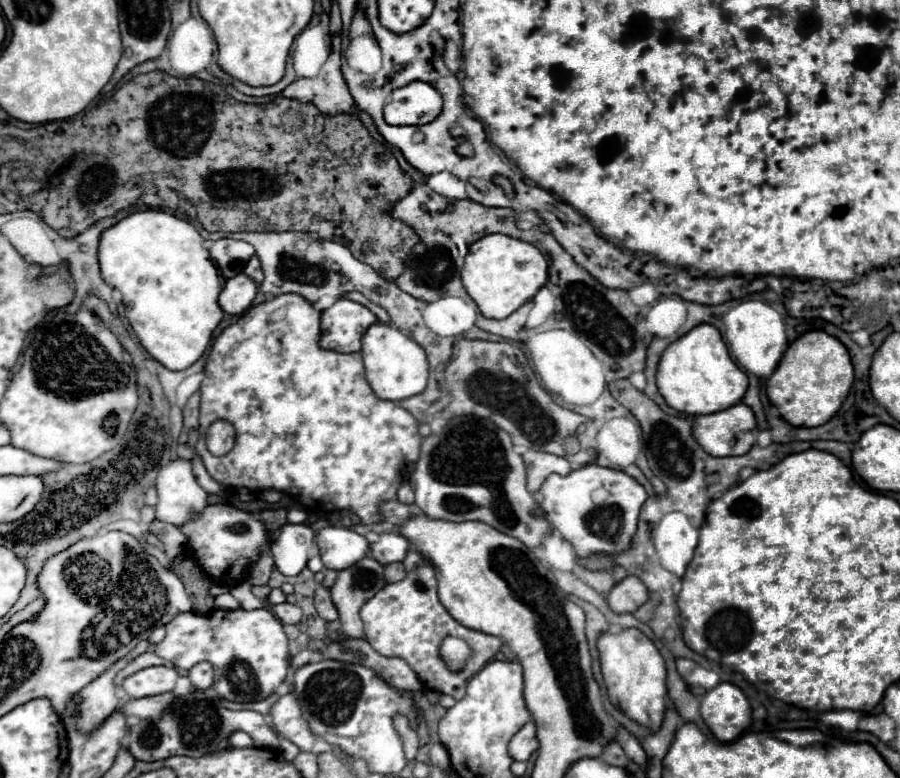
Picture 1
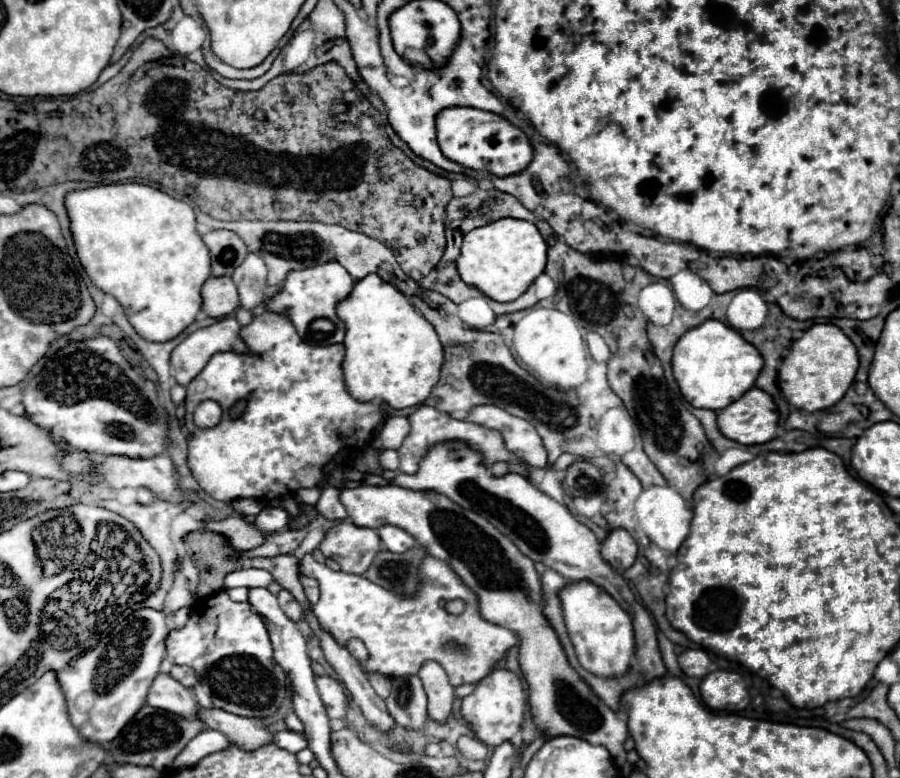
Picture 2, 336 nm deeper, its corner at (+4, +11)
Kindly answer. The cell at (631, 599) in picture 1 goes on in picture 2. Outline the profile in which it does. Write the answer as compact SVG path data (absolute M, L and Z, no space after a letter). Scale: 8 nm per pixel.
M611 530L601 546L601 556L617 572L625 572L637 558L637 544L627 530Z

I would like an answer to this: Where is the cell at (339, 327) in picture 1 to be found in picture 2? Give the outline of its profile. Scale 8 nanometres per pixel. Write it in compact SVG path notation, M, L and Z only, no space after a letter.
M327 262L323 266L295 270L287 276L283 290L269 300L267 308L289 316L293 326L297 326L297 334L307 344L313 344L313 346L339 344L345 338L345 324L343 320L339 320L335 310L337 310L337 304L351 294L353 286L355 286L355 280L339 262Z

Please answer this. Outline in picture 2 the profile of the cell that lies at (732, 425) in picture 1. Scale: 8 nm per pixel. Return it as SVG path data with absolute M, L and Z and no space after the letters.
M759 388L747 390L739 400L719 410L717 416L719 432L745 446L769 442L777 434L779 410L773 398Z

